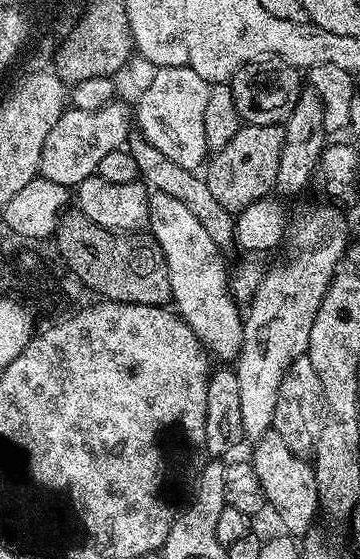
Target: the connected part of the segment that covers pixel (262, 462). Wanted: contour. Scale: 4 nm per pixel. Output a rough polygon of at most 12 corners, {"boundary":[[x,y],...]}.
{"boundary":[[274,429],[250,455],[265,503],[304,536],[320,510],[313,463]]}

